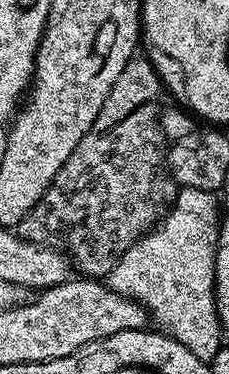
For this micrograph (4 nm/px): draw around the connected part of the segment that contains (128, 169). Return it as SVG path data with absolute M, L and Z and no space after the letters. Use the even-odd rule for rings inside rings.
M149 57L130 58L128 64L124 64L124 72L120 72L112 92L108 92L108 100L104 100L104 108L100 108L100 116L96 116L84 140L76 144L64 168L56 172L56 180L52 180L48 192L44 192L32 212L28 212L28 216L24 216L22 223L16 227L19 238L35 242L38 246L65 248L73 269L79 275L95 280L110 275L120 256L132 248L134 241L158 225L162 215L173 206L180 189L166 166L168 140L158 124L158 97L161 94L164 94L164 83L158 77L153 61Z

